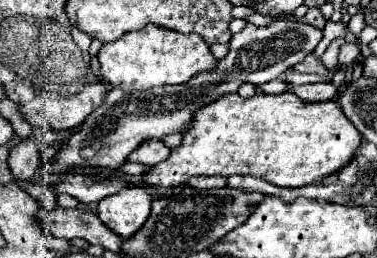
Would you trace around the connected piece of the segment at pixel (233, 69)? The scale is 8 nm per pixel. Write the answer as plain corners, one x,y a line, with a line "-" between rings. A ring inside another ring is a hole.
273,21
267,27
247,25
243,31
235,33
229,41
229,51
223,59
217,61
215,69
201,71
181,85
163,85
147,91
123,91
111,89
105,97
105,103
91,113
81,129
69,139
67,147
61,149
55,163
43,165
43,173
63,173
63,169
75,167
109,167
117,169
127,161
127,155
137,149
147,139
163,139
165,135
185,133
191,129
195,113
217,101
227,93
237,93
243,83
255,87
279,77
295,63
303,61
313,53
321,41
321,29
307,25
303,21

